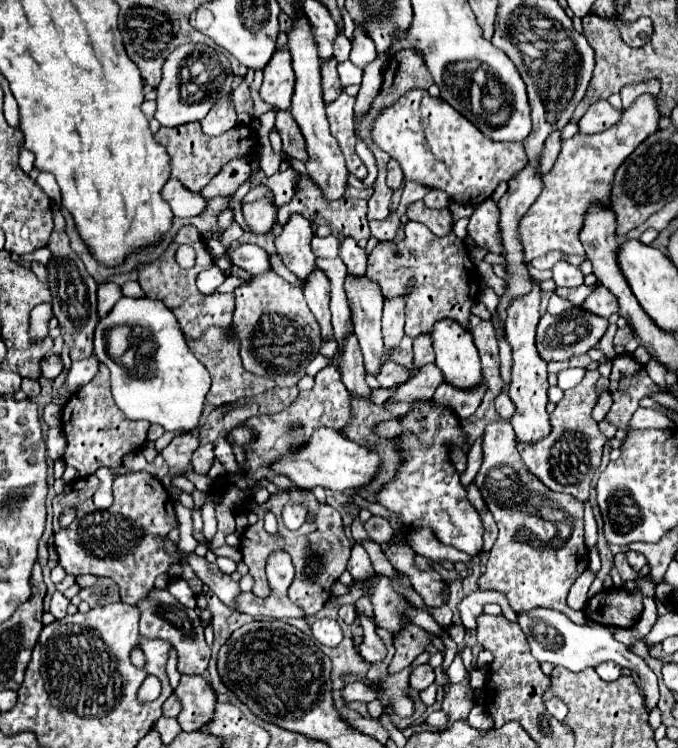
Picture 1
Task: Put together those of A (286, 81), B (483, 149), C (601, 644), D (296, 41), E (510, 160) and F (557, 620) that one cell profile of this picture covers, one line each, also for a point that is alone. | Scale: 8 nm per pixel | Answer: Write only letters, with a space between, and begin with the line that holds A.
A
B E
C F
D

